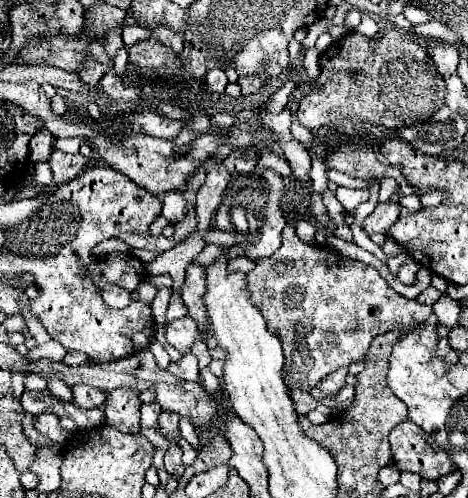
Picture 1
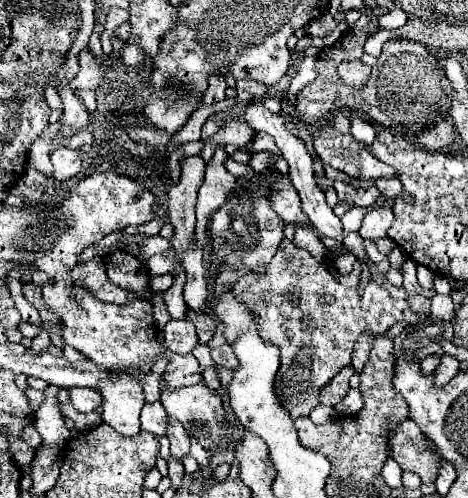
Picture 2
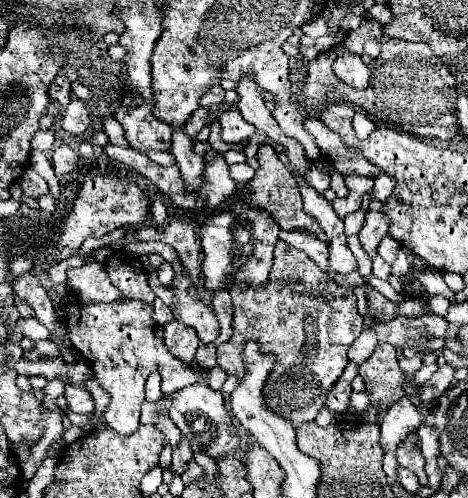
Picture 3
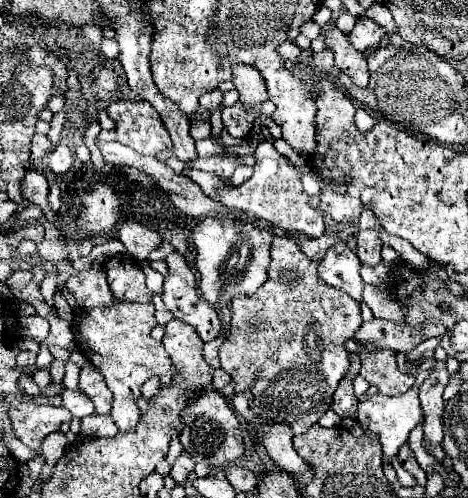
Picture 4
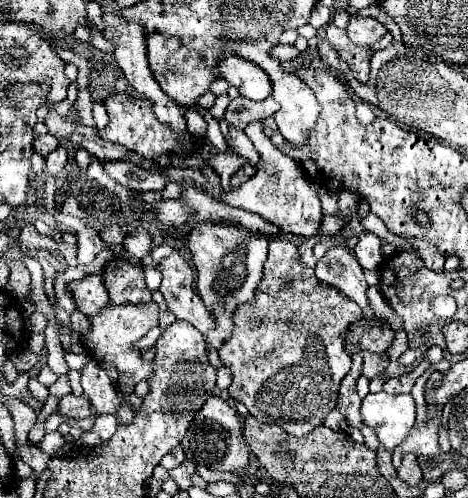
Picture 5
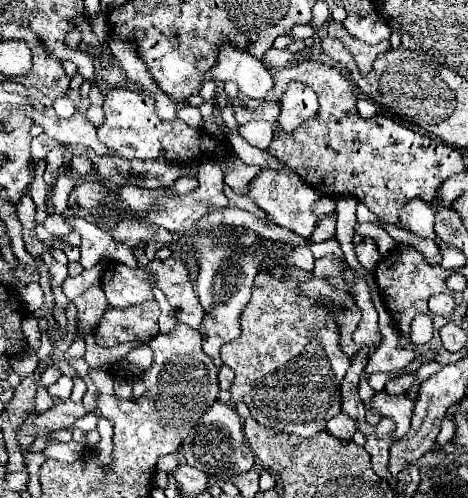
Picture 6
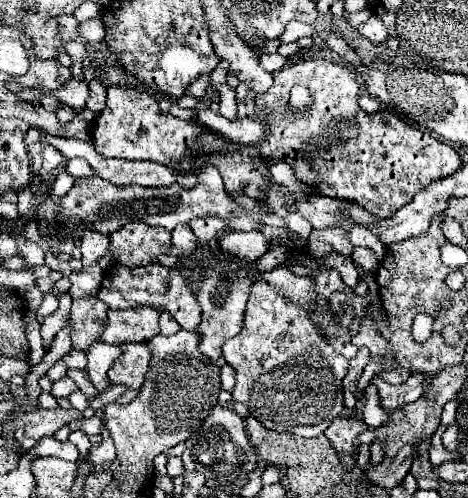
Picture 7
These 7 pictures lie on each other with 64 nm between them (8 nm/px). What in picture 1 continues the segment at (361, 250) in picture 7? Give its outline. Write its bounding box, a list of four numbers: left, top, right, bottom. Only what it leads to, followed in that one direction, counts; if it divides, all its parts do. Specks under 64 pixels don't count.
[362,202,400,236]

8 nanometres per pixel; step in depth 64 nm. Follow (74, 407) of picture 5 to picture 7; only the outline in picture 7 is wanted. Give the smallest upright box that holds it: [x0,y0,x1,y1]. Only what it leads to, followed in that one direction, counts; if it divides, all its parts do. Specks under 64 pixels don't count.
[12,408,82,450]

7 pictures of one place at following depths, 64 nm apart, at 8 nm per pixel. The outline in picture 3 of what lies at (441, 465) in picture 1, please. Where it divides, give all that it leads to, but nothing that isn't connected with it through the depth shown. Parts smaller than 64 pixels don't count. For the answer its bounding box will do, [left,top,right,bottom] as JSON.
[396,434,428,482]

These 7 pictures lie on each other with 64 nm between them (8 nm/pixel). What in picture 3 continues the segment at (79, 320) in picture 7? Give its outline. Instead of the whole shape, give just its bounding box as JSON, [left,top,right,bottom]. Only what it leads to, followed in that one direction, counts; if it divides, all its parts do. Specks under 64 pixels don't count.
[66,260,120,304]

